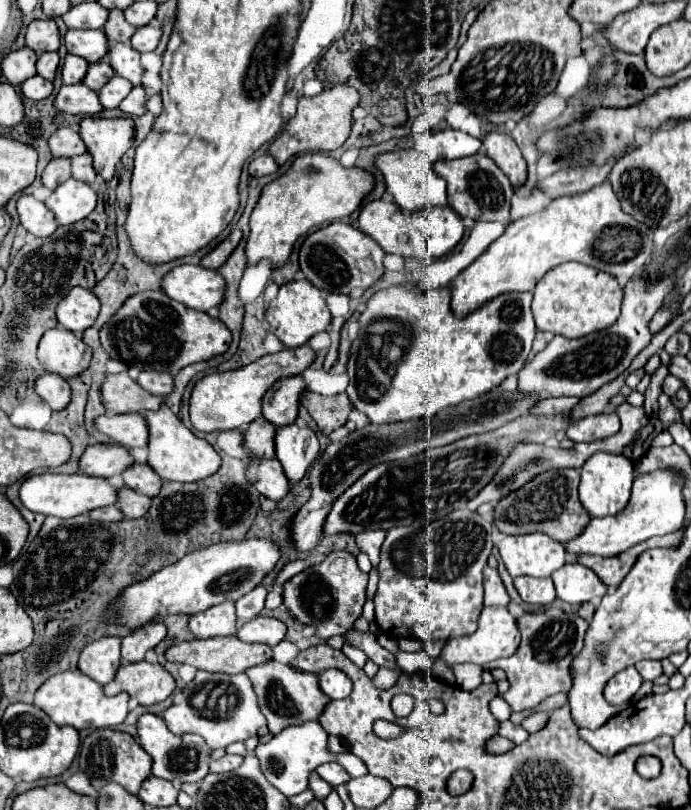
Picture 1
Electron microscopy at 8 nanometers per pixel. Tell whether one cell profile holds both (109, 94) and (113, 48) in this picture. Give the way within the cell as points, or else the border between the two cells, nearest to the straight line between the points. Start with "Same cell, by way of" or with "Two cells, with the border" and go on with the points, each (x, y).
Two cells, with the border (115, 74), (119, 75), (120, 77), (125, 77), (126, 79), (128, 79), (128, 81), (130, 81), (130, 83), (132, 83), (133, 86)

